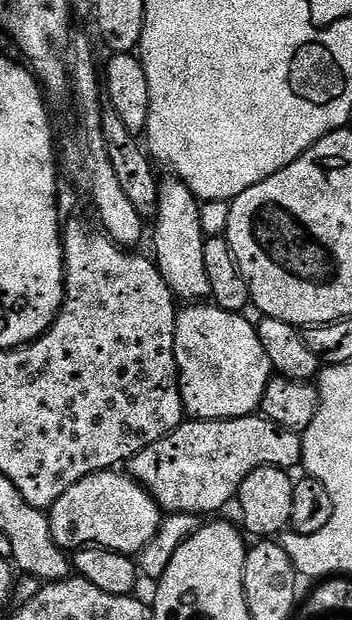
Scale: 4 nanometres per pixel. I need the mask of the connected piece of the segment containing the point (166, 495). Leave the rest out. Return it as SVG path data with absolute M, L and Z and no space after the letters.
M254 413L238 419L198 419L182 421L169 435L164 435L155 445L147 445L133 459L128 460L128 474L144 487L145 492L162 509L162 512L178 515L187 513L204 517L212 511L221 511L228 503L237 498L237 490L250 473L260 467L284 467L286 469L300 468L302 436L291 429L283 429L275 421L266 419L260 413Z

